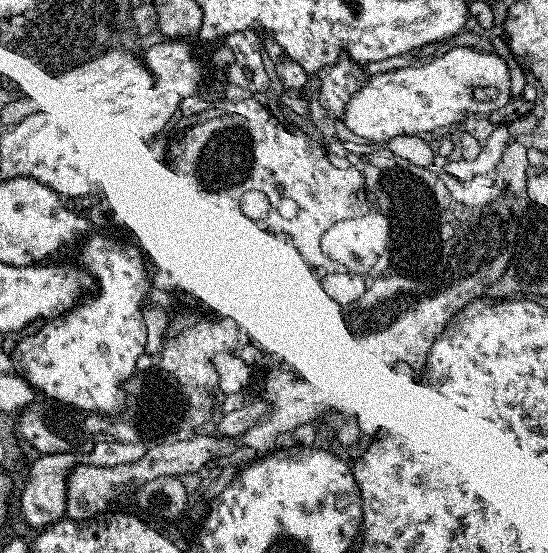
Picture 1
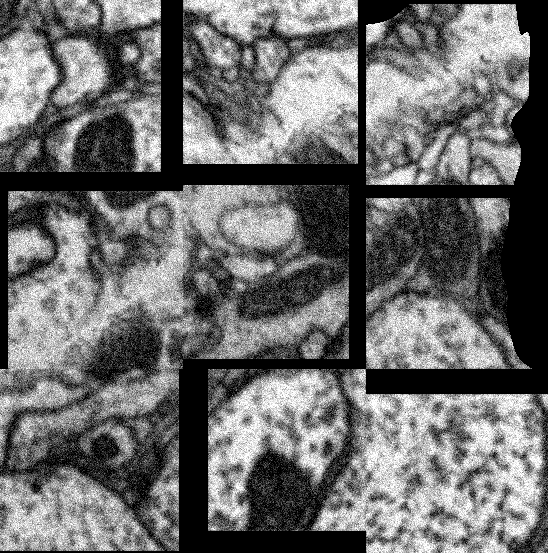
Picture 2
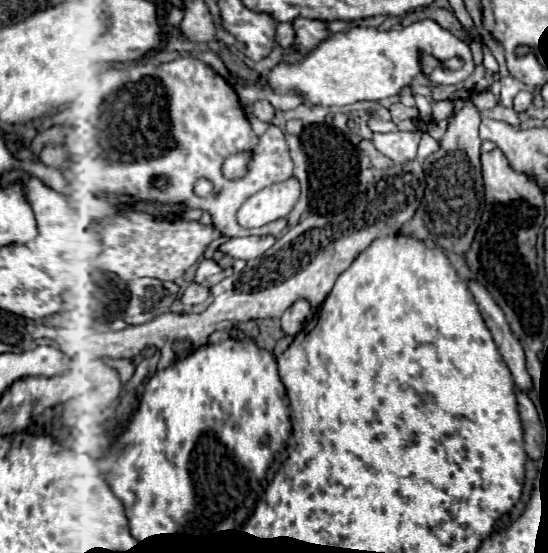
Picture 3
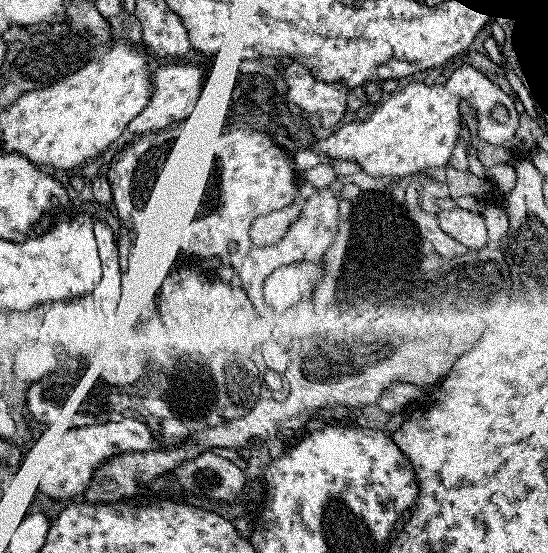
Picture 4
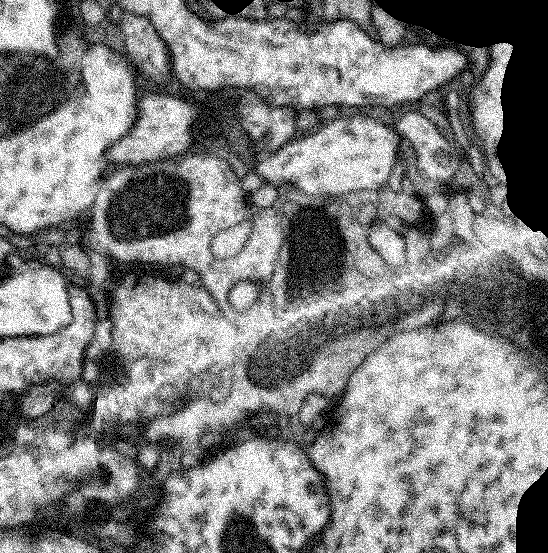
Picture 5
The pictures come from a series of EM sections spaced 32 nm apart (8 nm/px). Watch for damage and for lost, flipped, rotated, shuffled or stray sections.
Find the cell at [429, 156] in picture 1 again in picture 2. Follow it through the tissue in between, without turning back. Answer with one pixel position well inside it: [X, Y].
[352, 124]

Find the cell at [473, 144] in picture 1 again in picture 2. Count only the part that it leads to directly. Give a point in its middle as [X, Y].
[416, 145]

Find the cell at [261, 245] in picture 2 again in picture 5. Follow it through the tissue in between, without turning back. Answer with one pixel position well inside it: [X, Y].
[242, 295]

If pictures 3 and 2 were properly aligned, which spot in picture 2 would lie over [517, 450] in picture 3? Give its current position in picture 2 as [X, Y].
[540, 480]

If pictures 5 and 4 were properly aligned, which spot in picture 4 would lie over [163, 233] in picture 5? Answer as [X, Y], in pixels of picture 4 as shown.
[202, 217]

